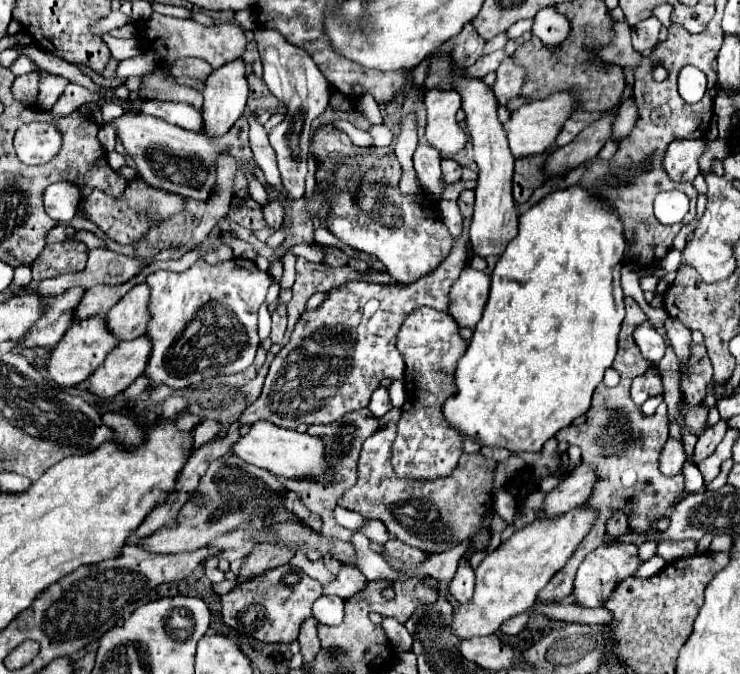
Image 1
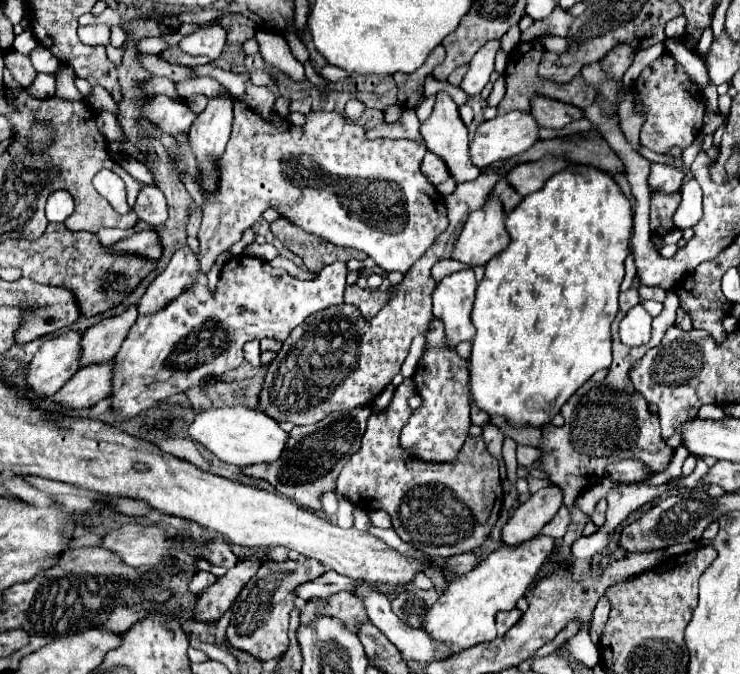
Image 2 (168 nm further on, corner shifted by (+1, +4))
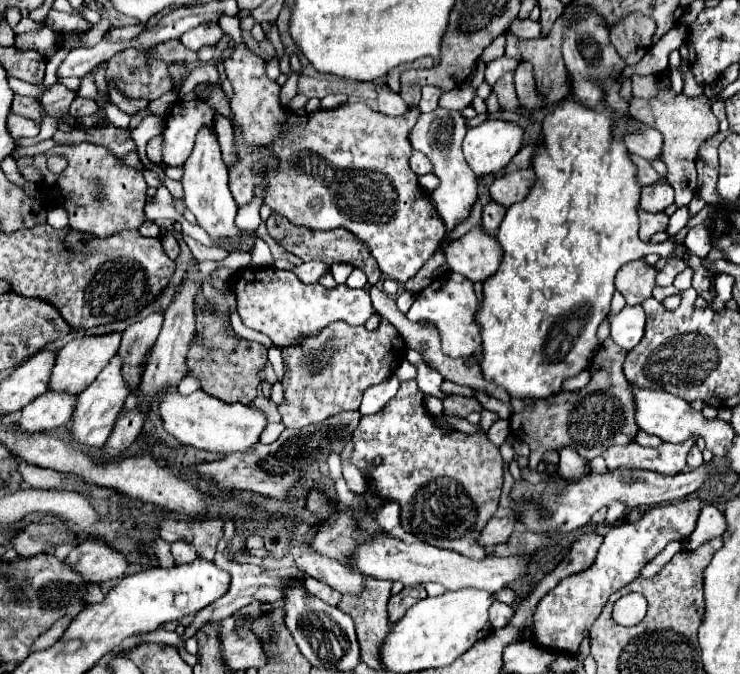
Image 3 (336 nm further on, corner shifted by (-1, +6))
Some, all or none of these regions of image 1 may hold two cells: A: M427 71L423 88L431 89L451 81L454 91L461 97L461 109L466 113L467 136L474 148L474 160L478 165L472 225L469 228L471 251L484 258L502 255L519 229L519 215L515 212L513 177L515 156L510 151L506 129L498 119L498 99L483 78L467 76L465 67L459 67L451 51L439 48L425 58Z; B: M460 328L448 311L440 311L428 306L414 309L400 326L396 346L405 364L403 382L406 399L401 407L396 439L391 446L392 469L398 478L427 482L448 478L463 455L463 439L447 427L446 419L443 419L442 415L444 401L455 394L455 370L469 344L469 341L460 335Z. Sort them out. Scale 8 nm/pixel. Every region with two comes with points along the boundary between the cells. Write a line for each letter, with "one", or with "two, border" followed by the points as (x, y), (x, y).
A: one
B: one

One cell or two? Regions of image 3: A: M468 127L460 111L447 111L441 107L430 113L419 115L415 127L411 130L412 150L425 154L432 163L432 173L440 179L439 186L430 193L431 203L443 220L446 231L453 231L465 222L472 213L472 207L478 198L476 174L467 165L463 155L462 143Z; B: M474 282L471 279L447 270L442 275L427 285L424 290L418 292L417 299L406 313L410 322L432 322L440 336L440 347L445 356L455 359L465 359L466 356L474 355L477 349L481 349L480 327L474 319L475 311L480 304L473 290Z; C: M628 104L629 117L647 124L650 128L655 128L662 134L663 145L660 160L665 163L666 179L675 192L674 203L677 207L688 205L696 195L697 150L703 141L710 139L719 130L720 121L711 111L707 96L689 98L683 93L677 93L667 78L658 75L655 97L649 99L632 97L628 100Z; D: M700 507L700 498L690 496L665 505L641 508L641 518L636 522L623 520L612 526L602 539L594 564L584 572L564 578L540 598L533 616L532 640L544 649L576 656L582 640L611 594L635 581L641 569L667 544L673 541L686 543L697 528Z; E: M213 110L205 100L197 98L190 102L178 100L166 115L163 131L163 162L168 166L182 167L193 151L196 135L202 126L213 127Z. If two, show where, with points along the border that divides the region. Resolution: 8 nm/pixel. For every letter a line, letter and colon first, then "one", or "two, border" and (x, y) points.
A: one
B: one
C: one
D: one
E: one

